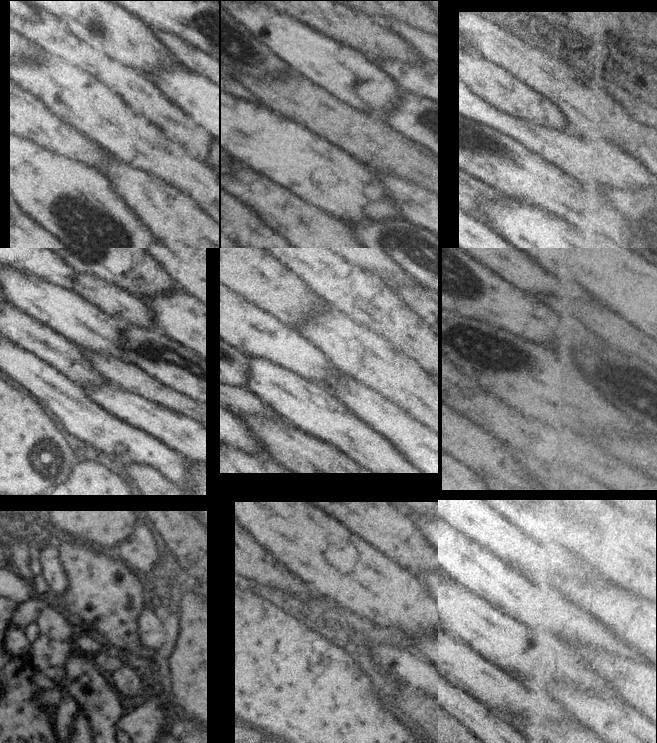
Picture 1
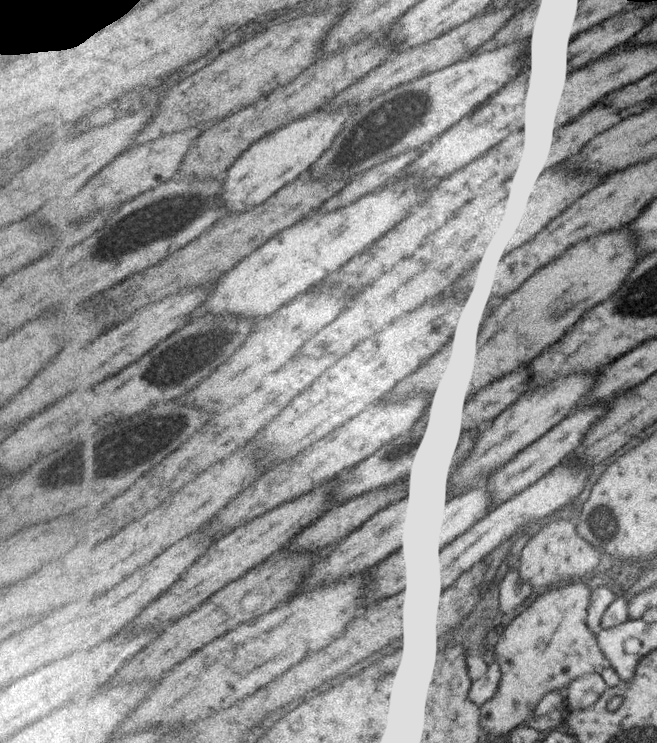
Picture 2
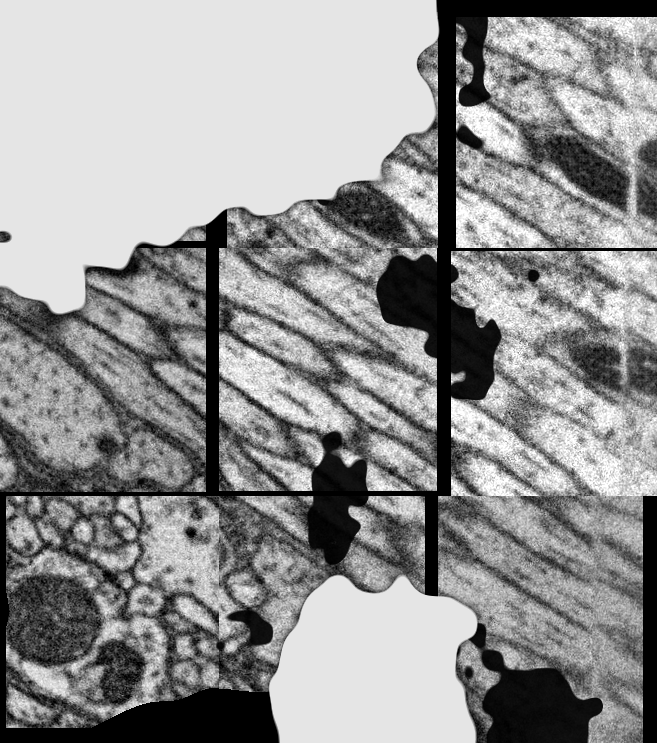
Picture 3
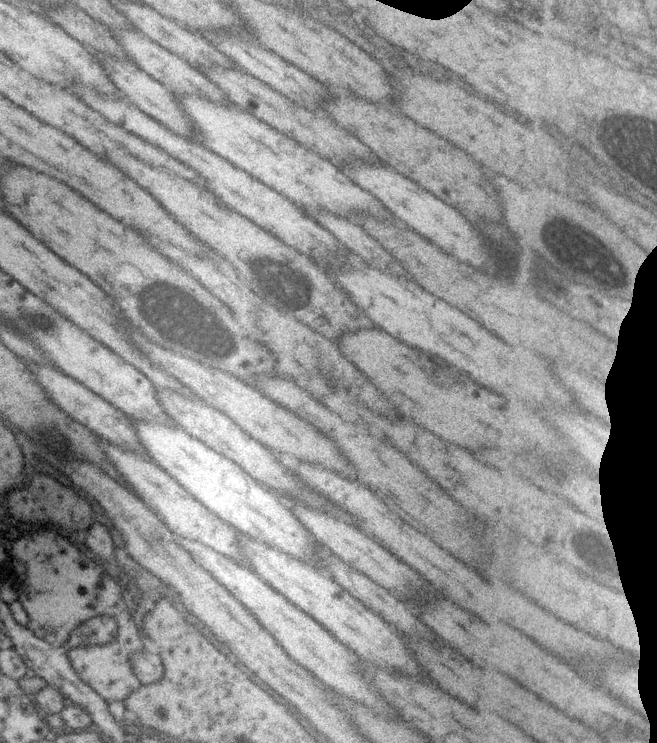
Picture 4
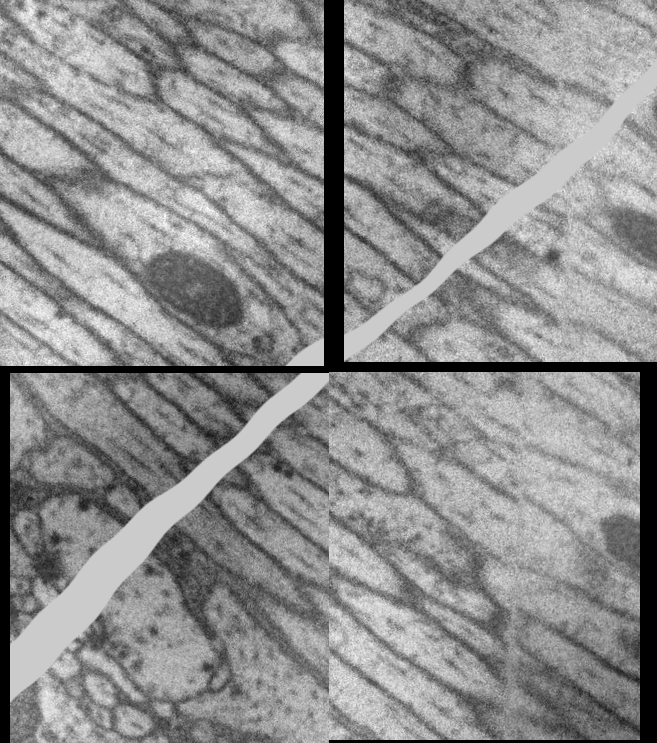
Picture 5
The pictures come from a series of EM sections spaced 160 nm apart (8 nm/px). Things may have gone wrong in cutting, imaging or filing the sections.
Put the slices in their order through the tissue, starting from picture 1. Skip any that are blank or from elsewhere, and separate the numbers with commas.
1, 2, 3, 4, 5

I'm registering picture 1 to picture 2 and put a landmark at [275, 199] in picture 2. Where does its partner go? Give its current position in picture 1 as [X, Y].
[368, 125]

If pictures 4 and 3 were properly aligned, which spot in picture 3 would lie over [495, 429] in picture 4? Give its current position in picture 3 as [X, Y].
[611, 345]

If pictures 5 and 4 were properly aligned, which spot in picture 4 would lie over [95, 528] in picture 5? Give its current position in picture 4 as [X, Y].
[71, 553]

